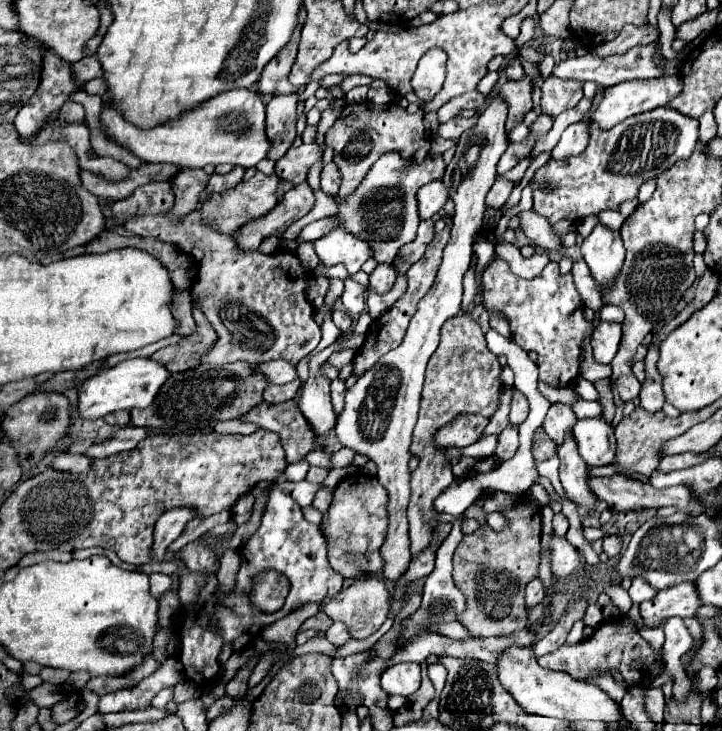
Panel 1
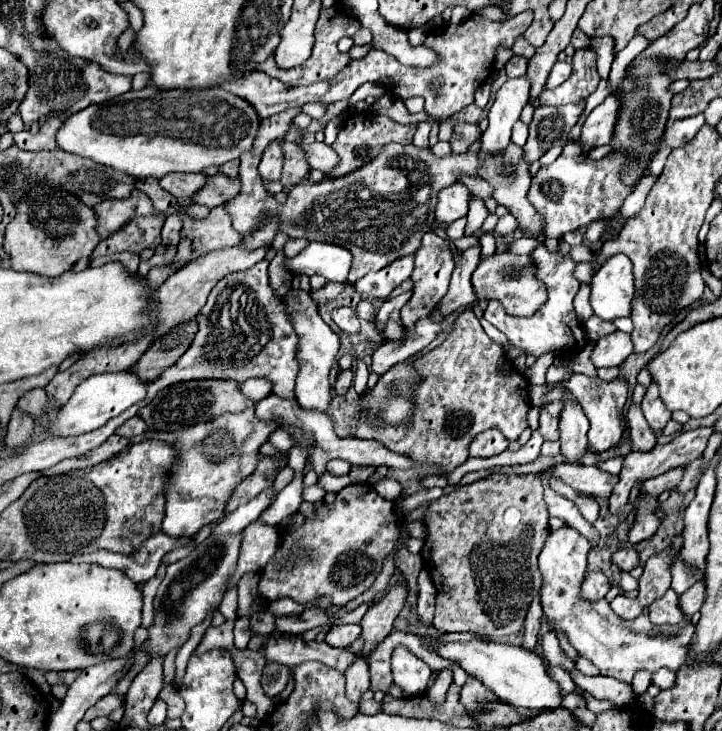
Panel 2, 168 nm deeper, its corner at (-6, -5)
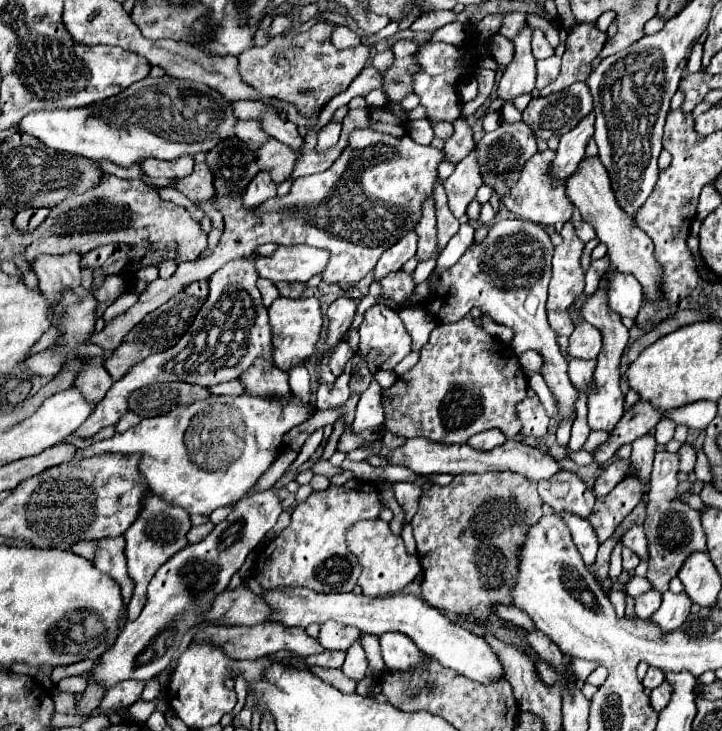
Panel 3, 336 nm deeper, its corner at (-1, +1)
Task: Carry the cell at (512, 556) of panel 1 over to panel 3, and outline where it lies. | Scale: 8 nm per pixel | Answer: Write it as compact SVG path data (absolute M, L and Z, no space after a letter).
M515 472L489 474L459 474L449 486L433 484L419 500L419 510L411 520L417 542L417 556L423 568L421 598L437 610L455 616L485 622L495 616L495 606L513 606L513 590L519 572L519 552L533 524L539 522L541 500L537 482L531 482Z

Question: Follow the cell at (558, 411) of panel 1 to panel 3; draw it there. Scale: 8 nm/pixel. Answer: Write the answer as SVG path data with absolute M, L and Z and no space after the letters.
M537 396L527 398L523 400L523 404L519 404L519 420L521 420L521 432L525 436L543 438L547 434L549 416Z

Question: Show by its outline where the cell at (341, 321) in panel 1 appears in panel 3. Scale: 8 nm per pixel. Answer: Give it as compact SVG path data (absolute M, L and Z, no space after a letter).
M347 296L343 298L337 298L329 310L327 310L327 316L329 316L329 336L327 336L327 348L335 346L339 342L339 338L349 330L351 322L353 322L353 316L355 316L355 302Z

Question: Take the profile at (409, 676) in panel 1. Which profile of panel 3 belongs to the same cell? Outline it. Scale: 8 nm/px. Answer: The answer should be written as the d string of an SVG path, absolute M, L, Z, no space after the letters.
M383 634L379 636L381 640L381 652L385 666L389 670L399 670L399 672L419 672L425 668L423 652L415 648L413 640L403 636L403 634Z

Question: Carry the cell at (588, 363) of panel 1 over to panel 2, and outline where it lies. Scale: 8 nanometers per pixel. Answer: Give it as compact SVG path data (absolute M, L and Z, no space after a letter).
M624 254L612 256L592 278L590 304L602 320L613 321L630 316L634 298L632 262Z

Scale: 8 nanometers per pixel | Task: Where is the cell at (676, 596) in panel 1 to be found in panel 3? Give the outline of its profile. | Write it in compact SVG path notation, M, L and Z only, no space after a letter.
M649 590L635 598L635 616L651 618L655 614L655 610L659 608L659 604L661 604L661 592Z

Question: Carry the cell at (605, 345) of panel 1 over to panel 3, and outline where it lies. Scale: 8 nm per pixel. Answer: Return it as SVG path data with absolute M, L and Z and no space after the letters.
M581 322L575 326L575 332L569 338L569 358L597 358L603 346L603 336L601 332L587 324Z

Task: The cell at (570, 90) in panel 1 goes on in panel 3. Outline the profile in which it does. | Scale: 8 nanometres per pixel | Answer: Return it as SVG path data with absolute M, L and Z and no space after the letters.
M575 24L565 42L561 74L539 94L549 96L553 92L565 90L575 82L585 82L593 72L591 62L599 56L605 46L605 34L595 28L595 24Z

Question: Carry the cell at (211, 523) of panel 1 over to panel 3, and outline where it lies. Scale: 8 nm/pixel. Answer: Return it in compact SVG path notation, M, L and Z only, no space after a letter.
M79 542L79 544L75 544L71 548L71 552L73 554L79 554L79 556L83 556L87 560L93 560L95 558L95 552L97 552L97 544L95 542Z

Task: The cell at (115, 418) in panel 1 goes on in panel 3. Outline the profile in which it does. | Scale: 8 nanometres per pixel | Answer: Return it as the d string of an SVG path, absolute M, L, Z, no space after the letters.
M127 412L117 424L115 424L115 432L125 432L125 430L129 430L129 428L133 428L135 424L139 424L141 422L141 418L139 416L135 416L133 412Z

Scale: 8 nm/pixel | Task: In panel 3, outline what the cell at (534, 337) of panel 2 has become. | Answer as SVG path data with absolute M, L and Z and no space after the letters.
M569 222L563 226L561 238L563 242L555 248L553 254L553 274L549 282L547 312L567 310L573 298L585 288L583 272L579 266L579 258L585 244L575 236L575 230Z

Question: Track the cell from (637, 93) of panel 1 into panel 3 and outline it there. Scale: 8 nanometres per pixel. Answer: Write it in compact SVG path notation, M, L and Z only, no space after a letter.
M589 112L573 130L561 136L557 156L551 164L551 174L559 180L571 176L571 172L577 170L579 162L583 160L583 152L587 148L587 142L593 138L595 132L595 114Z

